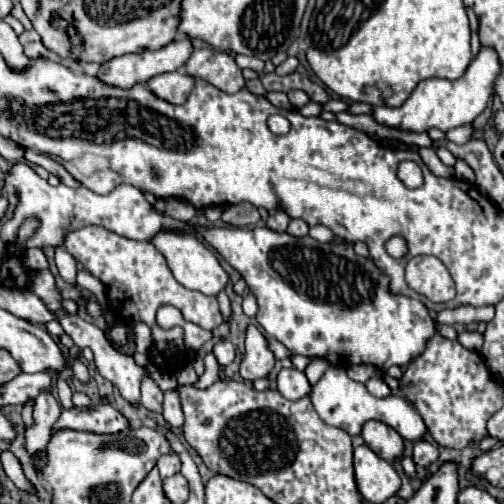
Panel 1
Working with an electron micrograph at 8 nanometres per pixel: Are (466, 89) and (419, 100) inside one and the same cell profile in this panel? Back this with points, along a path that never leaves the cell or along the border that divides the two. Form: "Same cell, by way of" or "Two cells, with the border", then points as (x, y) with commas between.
Same cell, by way of (438, 109)

